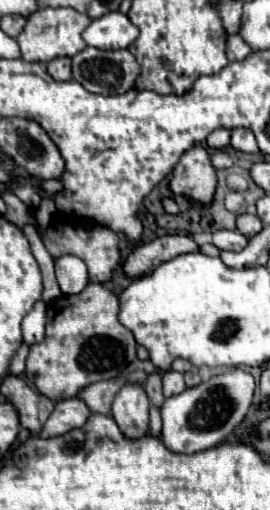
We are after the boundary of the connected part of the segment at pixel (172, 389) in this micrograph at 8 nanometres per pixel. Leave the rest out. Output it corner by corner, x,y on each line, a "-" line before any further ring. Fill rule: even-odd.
167,371
163,375
163,395
165,397
179,395
179,393
183,393
183,389
185,389
185,383
183,383
183,375
181,373

